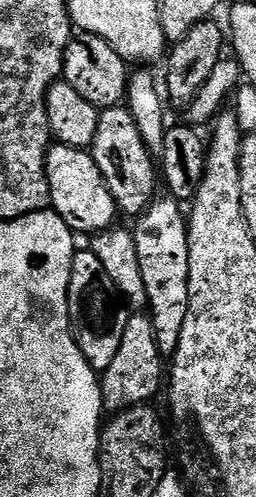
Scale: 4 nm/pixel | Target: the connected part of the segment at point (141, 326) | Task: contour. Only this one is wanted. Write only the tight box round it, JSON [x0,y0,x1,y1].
[100,312,166,412]

